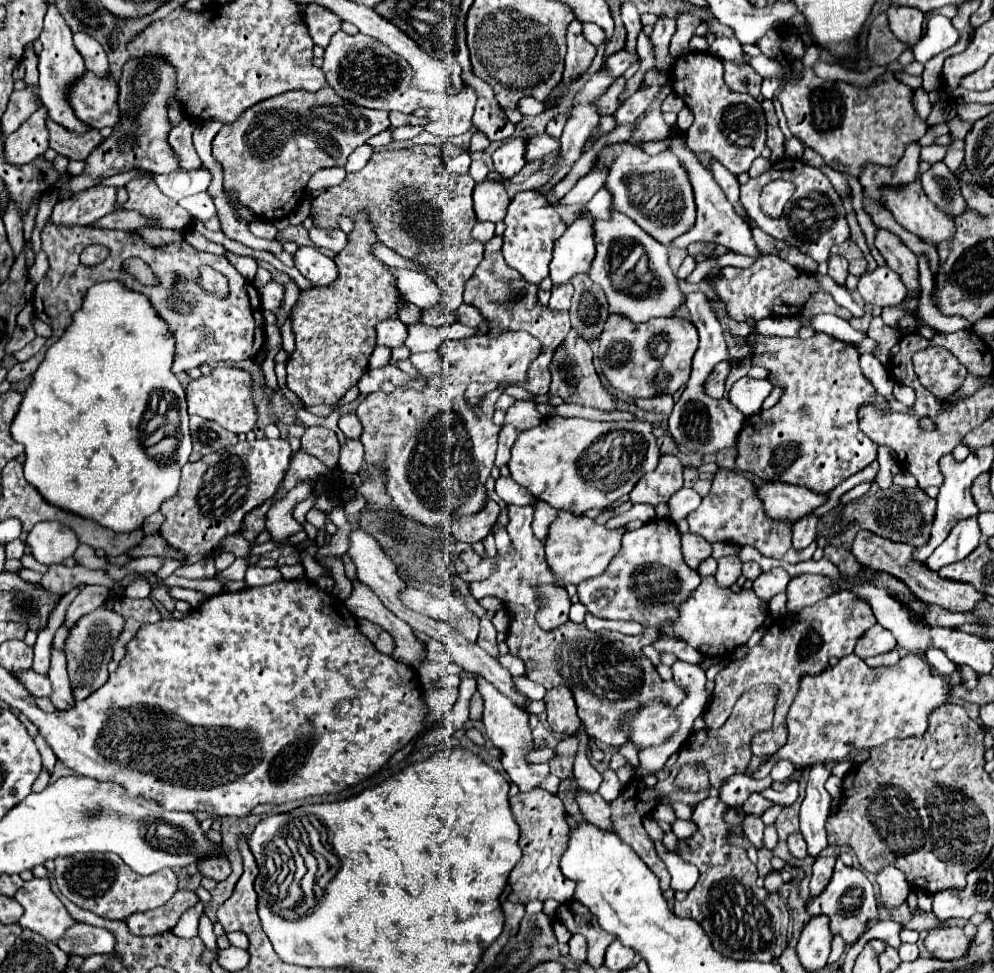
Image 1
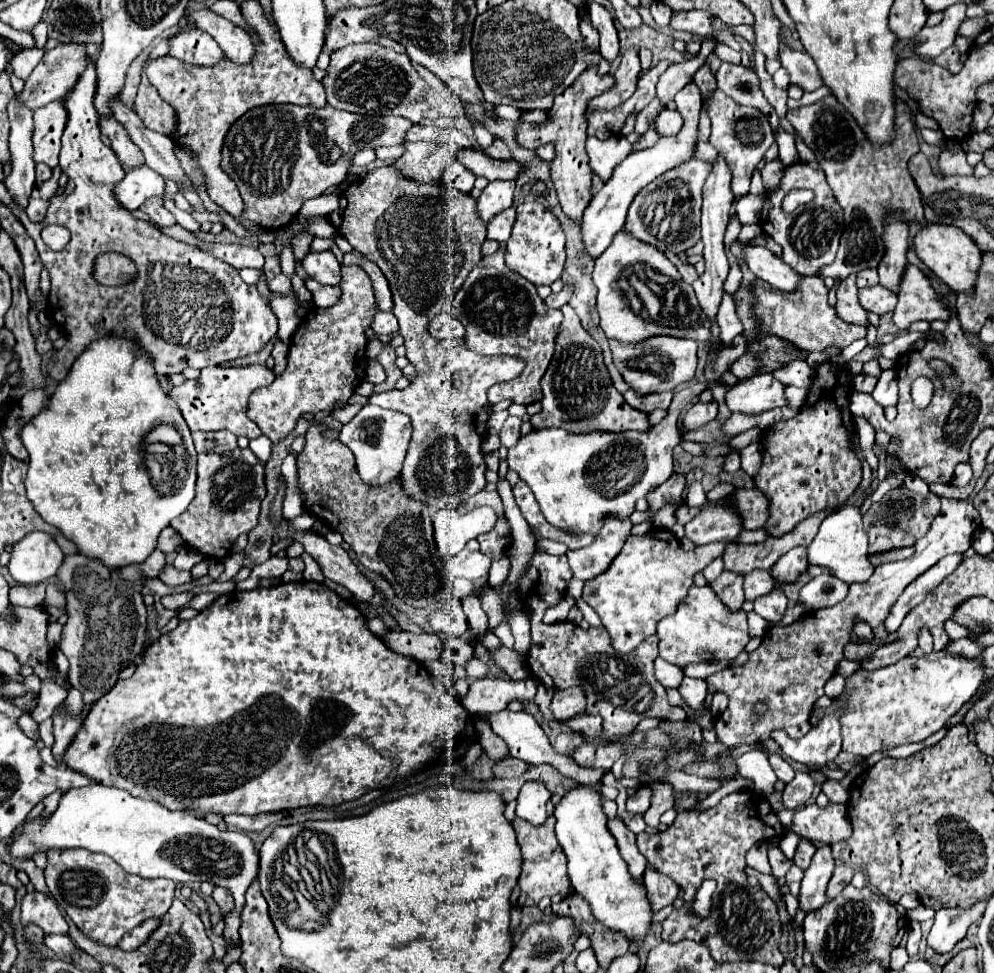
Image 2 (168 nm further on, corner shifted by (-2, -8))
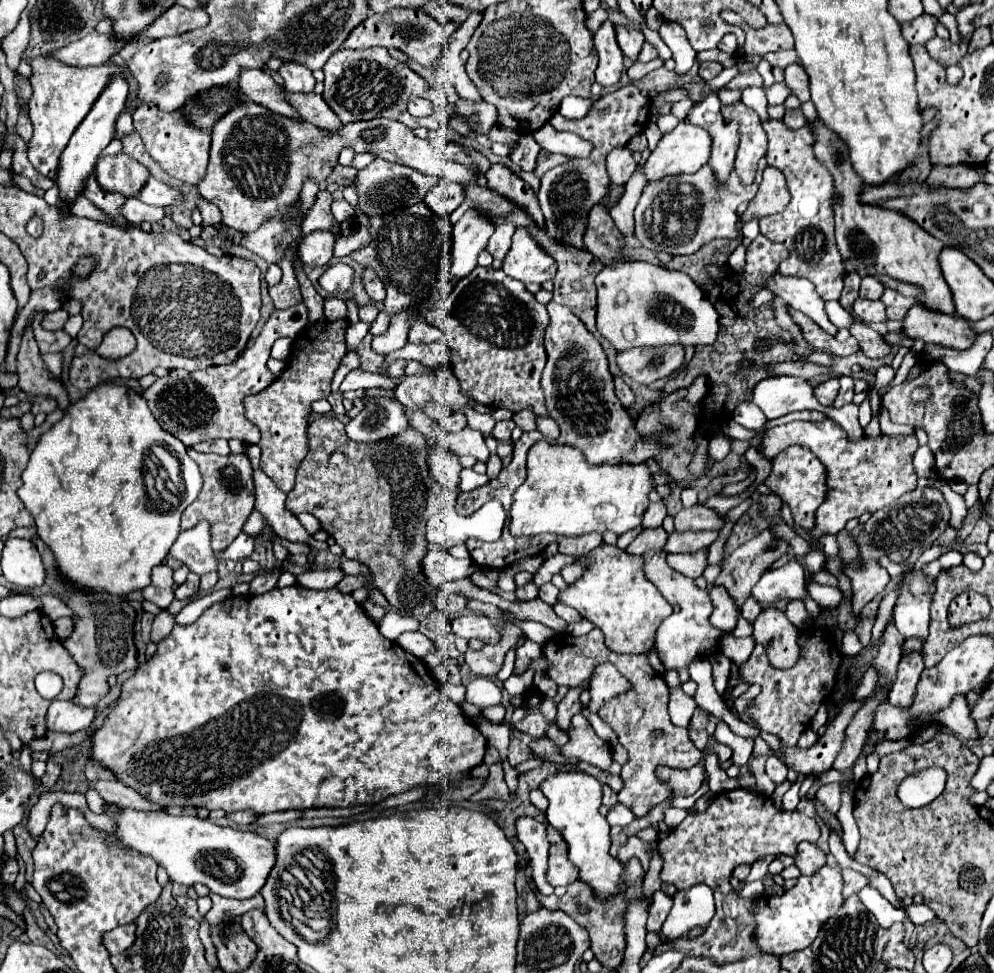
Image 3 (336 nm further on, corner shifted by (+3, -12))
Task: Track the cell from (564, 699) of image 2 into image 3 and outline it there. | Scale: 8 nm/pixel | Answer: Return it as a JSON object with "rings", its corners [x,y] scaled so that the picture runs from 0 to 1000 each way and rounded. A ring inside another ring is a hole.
{"rings":[[[573,707],[573,711],[563,719],[563,724],[561,724],[561,734],[559,734],[559,738],[561,738],[561,746],[565,748],[565,750],[571,750],[571,746],[573,746],[573,740],[575,740],[575,736],[577,734],[584,734],[586,732],[586,721],[584,721],[584,707]]]}

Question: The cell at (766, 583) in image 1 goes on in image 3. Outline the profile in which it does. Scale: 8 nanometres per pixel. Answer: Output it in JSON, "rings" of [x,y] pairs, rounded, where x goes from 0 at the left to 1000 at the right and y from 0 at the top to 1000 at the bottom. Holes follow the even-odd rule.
{"rings":[[[773,623],[759,637],[759,656],[769,662],[773,678],[781,687],[797,687],[803,676],[803,647],[787,627]]]}

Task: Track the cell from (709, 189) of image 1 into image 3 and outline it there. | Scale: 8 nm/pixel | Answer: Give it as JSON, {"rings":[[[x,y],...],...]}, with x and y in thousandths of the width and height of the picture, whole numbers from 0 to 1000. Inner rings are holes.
{"rings":[[[779,280],[769,286],[769,292],[783,306],[791,308],[791,312],[817,327],[827,339],[831,339],[833,343],[841,343],[841,335],[833,329],[829,321],[829,308],[821,302],[817,290],[803,284],[799,286],[799,284],[787,284],[785,280]]]}

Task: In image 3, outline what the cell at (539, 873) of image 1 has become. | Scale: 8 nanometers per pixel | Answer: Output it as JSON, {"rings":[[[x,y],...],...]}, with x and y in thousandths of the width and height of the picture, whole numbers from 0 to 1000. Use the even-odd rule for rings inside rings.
{"rings":[[[551,849],[551,863],[553,863],[553,876],[551,876],[551,892],[549,892],[549,904],[551,909],[559,911],[571,911],[581,904],[579,892],[571,886],[571,874],[567,869],[567,863],[555,849]]]}

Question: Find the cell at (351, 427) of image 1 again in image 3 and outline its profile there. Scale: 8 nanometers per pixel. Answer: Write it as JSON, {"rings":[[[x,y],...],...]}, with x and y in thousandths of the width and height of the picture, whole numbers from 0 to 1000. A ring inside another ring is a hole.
{"rings":[[[342,327],[336,331],[324,329],[308,335],[294,351],[294,362],[288,372],[290,378],[268,401],[245,409],[247,430],[254,436],[258,436],[264,446],[260,454],[260,458],[264,460],[262,479],[286,508],[294,504],[298,479],[310,465],[308,438],[312,428],[312,415],[316,411],[330,409],[336,382],[340,380],[344,368],[350,362],[348,358],[350,333],[352,333],[350,327]]]}

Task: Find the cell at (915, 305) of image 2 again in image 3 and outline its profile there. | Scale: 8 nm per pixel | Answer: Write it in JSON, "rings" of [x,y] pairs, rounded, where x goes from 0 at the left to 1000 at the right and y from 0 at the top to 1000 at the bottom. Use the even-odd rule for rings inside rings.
{"rings":[[[926,310],[913,319],[907,329],[907,337],[913,347],[928,347],[932,354],[940,351],[962,360],[972,360],[982,345],[966,325],[934,319]]]}

